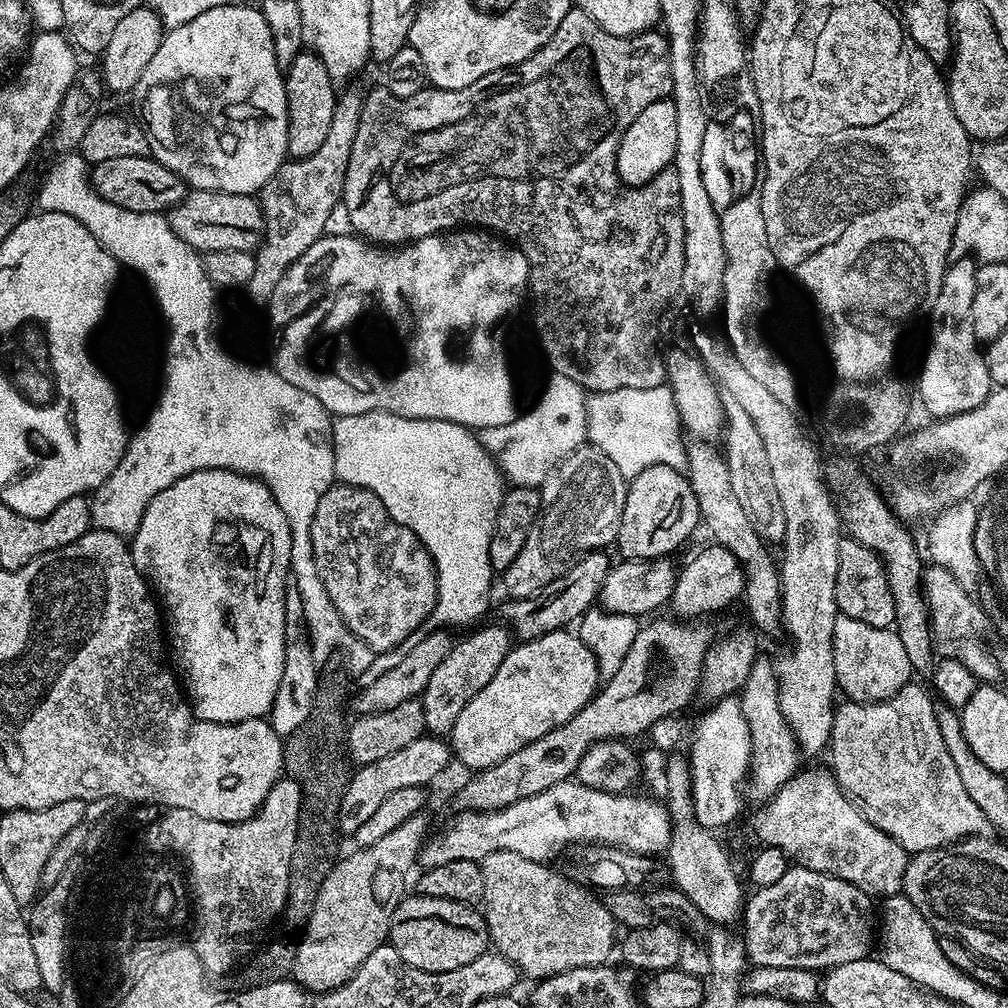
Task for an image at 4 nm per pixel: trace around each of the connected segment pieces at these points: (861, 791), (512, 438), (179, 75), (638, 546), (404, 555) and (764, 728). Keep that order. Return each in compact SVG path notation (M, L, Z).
M909 682L898 695L890 697L889 700L878 700L874 704L844 702L842 705L841 703L835 709L830 741L830 751L832 750L830 771L833 776L840 772L836 780L838 783L844 780L844 784L840 787L844 795L852 800L860 796L860 801L855 805L858 808L864 804L864 808L868 808L865 818L872 816L872 819L869 820L870 823L876 820L874 826L878 826L878 830L882 830L887 836L894 838L910 854L947 848L949 844L955 844L957 840L967 840L969 836L988 836L993 831L992 823L988 821L986 814L982 814L982 810L978 810L978 802L974 802L974 798L970 798L970 794L966 794L966 786L962 786L962 778L958 775L958 766L954 766L954 758L950 758L950 750L946 750L946 742L942 742L942 730L938 730L934 700L928 697L928 692L922 685L916 683Z
M529 407L523 412L502 426L483 429L479 438L499 464L501 473L513 485L530 488L540 486L552 467L553 471L576 449L585 447L588 440L588 422L587 419L572 420L572 408L534 410Z
M230 2L226 6L214 6L214 10L206 10L190 22L175 25L163 37L157 53L154 54L154 58L151 58L150 64L146 66L138 83L138 92L144 95L145 126L143 125L143 127L151 139L153 136L160 143L160 148L164 151L165 156L163 159L173 172L180 175L180 179L184 181L185 185L202 192L229 192L230 194L252 196L259 193L285 163L286 152L281 146L288 143L288 89L285 73L282 68L280 72L280 64L276 61L275 47L277 48L277 45L274 43L272 31L266 22L263 11L259 7L247 8L246 5L236 4L236 2Z
M659 464L653 468L642 470L638 478L634 478L628 484L626 502L622 510L620 525L616 528L615 547L620 547L620 556L629 560L654 560L667 557L692 531L696 523L701 523L698 498L691 485L689 478L681 469L671 468L668 464Z
M335 482L329 486L326 494L320 500L318 510L314 514L312 544L313 555L316 558L316 564L320 570L322 582L325 583L326 592L328 592L334 606L337 607L338 614L341 615L347 624L347 631L357 641L365 642L369 647L375 649L377 653L388 652L395 648L397 644L401 644L408 635L421 627L425 619L432 616L433 609L437 604L437 571L432 555L428 553L427 548L425 548L418 534L414 530L410 530L409 526L400 525L396 522L387 512L382 499L378 498L378 494L372 492L370 489L359 488L356 485L345 484L343 482Z
M762 654L757 655L749 676L744 682L740 696L740 709L743 710L749 726L752 746L750 784L756 796L771 798L780 791L788 779L796 775L801 767L802 751L796 742L795 734L785 722L779 709L779 675L774 664Z

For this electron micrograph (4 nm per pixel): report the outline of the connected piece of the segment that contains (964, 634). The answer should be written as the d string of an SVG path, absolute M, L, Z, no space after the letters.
M928 566L922 572L922 591L928 606L928 618L932 626L932 643L941 657L957 660L973 673L977 681L996 682L1001 679L1000 661L985 655L977 633L985 609L971 600L970 592L959 585L944 568Z

